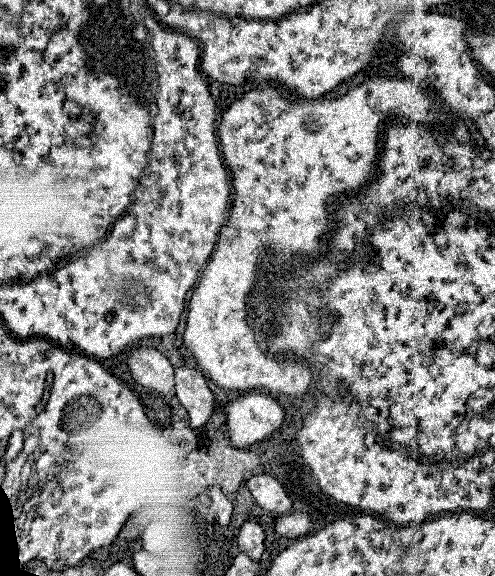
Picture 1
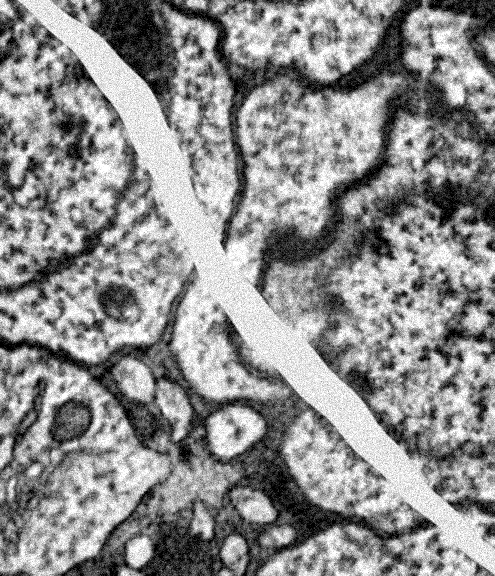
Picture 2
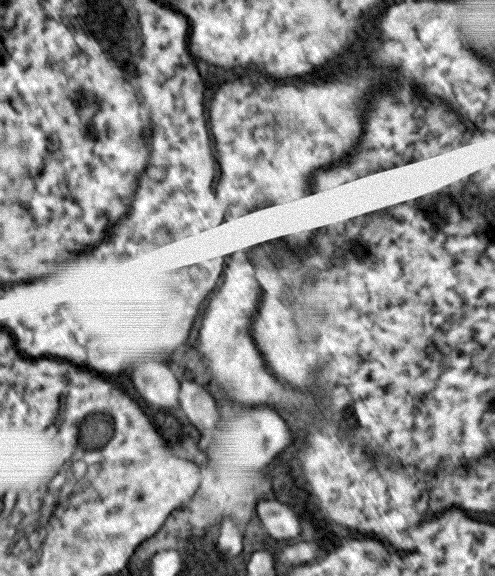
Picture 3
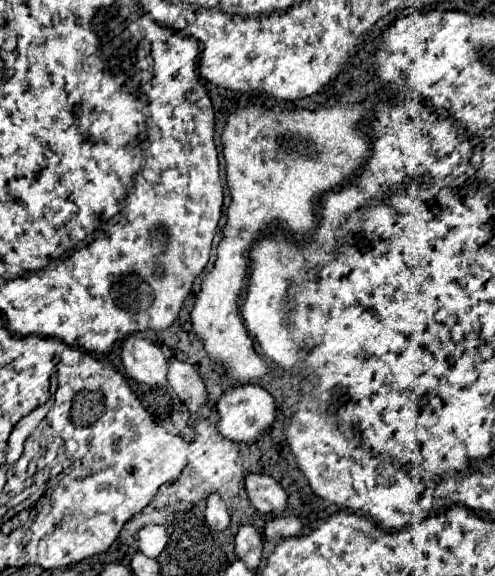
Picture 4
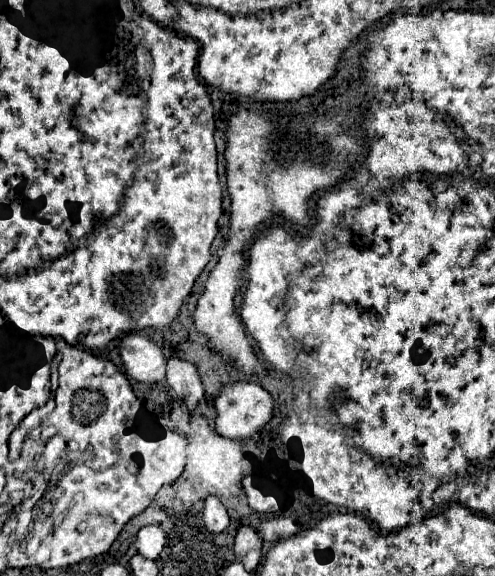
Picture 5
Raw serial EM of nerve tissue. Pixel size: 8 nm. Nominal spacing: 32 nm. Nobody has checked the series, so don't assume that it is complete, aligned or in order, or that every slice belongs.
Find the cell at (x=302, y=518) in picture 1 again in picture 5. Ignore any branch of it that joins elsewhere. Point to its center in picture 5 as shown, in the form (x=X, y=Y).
(x=277, y=529)

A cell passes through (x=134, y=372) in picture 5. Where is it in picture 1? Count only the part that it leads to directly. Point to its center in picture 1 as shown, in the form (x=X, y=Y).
(x=149, y=367)

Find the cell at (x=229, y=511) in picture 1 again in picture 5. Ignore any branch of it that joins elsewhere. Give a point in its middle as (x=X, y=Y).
(x=216, y=518)

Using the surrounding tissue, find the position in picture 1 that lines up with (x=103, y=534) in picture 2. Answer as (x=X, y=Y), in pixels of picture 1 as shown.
(x=118, y=522)

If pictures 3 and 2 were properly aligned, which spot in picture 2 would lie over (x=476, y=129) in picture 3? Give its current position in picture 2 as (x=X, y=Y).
(x=491, y=141)

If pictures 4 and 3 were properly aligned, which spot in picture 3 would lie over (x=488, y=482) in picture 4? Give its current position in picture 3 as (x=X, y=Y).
(x=484, y=484)

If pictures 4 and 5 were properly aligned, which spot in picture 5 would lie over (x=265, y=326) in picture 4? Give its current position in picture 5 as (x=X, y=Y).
(x=265, y=326)

